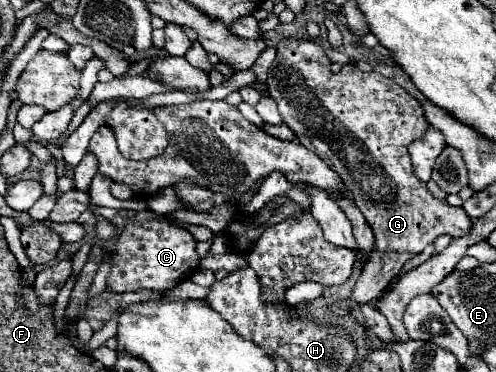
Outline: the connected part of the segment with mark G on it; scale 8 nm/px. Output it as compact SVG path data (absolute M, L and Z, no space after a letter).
M288 38L282 40L276 48L276 60L268 70L268 90L270 98L278 104L278 110L284 118L284 124L296 134L298 142L310 152L318 154L330 170L334 170L350 192L354 204L362 210L366 222L374 232L374 248L368 258L368 264L362 268L362 276L358 278L352 294L340 304L330 304L328 310L332 316L348 316L354 308L362 304L374 304L380 294L390 286L390 282L400 274L402 266L420 254L428 244L432 244L438 236L450 234L452 238L460 238L470 230L472 220L462 208L450 206L446 200L438 200L430 194L426 184L414 176L408 144L428 130L428 122L422 114L422 106L416 98L404 92L394 80L378 74L378 72L360 72L354 64L346 64L340 72L330 70L330 60L322 46L310 40Z

